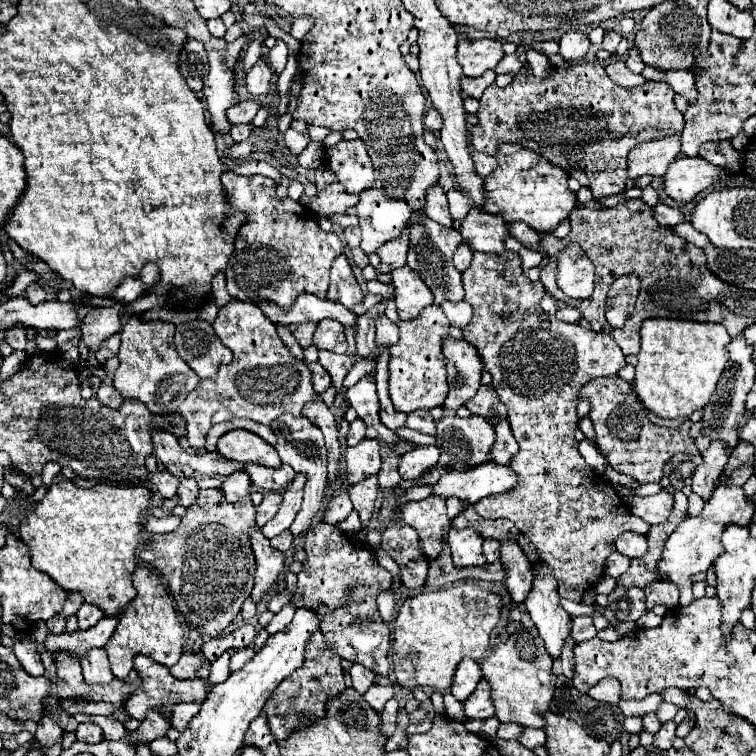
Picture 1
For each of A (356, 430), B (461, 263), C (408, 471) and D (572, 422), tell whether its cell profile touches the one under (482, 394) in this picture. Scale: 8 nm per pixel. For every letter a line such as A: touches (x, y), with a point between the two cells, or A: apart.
A: apart
B: apart
C: apart
D: touches (500, 400)

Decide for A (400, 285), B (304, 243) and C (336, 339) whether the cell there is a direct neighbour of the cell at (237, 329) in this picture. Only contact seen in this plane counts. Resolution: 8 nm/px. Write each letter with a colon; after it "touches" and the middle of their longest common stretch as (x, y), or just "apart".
A: apart
B: touches (244, 301)
C: apart

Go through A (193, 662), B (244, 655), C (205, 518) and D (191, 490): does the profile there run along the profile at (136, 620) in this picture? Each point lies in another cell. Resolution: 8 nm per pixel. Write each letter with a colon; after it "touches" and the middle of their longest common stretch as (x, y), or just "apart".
A: touches (178, 660)
B: apart
C: touches (157, 572)
D: apart

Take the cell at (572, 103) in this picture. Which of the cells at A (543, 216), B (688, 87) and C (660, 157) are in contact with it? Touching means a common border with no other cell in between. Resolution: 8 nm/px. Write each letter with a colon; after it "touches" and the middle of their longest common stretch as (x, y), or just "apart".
A: touches (528, 149)
B: touches (663, 82)
C: touches (641, 143)

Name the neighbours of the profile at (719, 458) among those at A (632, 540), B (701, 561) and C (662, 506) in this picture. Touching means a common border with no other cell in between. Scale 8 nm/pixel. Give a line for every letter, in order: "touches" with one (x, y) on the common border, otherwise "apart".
A: apart
B: touches (712, 493)
C: apart

